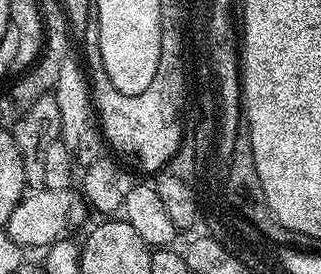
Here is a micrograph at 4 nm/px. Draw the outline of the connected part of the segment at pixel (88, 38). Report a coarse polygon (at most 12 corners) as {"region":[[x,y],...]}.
{"region":[[99,25],[81,42],[108,143],[158,174],[183,141],[179,65],[159,57],[141,95],[115,90]]}

